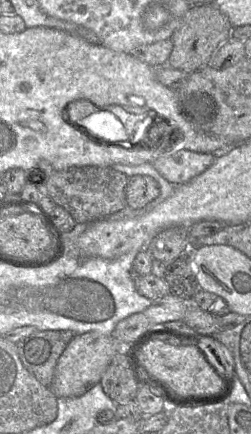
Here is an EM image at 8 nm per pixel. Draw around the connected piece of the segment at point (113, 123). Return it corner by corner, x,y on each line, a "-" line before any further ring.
93,108
93,110
99,110
91,113
89,116
80,119
77,121
76,125
82,128
89,136
91,137
102,137
106,138
109,141
122,141
122,142
130,142
131,144
135,144
134,133
136,133
135,127
130,131
128,129
128,119
127,119
127,127
121,122
121,120
110,111
102,111
101,108

